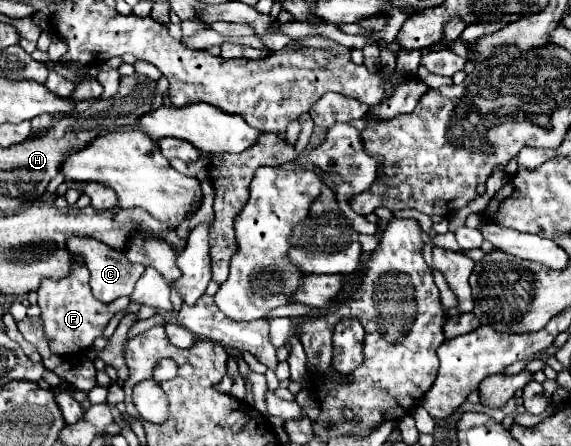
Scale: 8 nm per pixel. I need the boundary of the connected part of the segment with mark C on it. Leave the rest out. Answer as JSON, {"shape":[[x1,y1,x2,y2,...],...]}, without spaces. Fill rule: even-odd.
{"shape":[[70,238,68,240,68,250,84,260,86,268,90,270,92,294,100,302,112,302,120,296,130,296,132,290,134,290,134,284,140,278,140,274,144,274,144,266,128,262,128,258,124,258,122,252,116,252,110,246,106,246,102,242,96,242,94,238]]}

